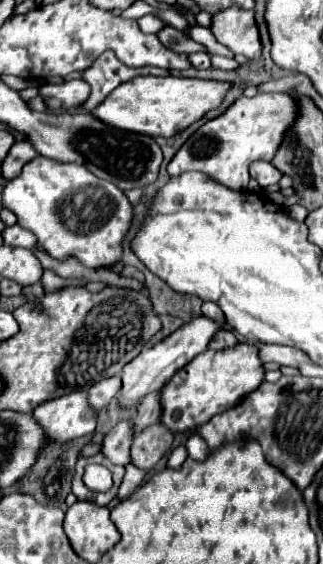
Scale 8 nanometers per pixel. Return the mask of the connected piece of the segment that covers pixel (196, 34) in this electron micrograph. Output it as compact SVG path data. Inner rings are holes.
M191 25L191 27L189 27L189 37L191 37L193 41L197 41L197 43L209 47L213 53L219 53L219 55L225 55L225 57L233 57L233 53L231 53L225 45L221 45L221 43L215 41L215 37L211 35L211 31L209 31L207 27Z

